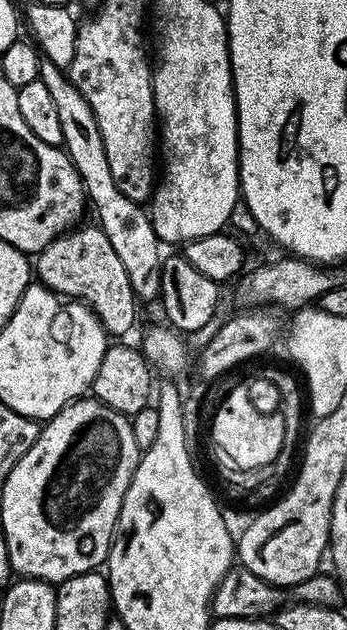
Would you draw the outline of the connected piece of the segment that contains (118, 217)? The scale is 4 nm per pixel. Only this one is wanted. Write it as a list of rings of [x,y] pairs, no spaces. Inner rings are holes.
[[[43,59],[40,66],[40,79],[44,82],[44,86],[48,86],[48,91],[50,91],[52,99],[56,102],[64,151],[76,166],[82,184],[86,187],[86,199],[89,207],[98,211],[97,223],[104,230],[104,234],[108,234],[108,242],[112,242],[112,250],[116,250],[117,256],[120,257],[120,262],[124,265],[124,271],[128,274],[128,282],[132,282],[135,297],[142,302],[145,302],[145,300],[157,301],[162,295],[164,252],[161,252],[163,249],[160,247],[158,235],[150,221],[149,211],[143,205],[132,202],[132,198],[124,198],[124,194],[120,194],[120,190],[116,187],[116,182],[112,178],[112,170],[108,166],[108,154],[104,154],[104,138],[100,138],[96,114],[92,114],[92,106],[88,106],[84,94],[80,94],[80,90],[71,82],[69,75],[63,69],[57,68],[51,60]]]

